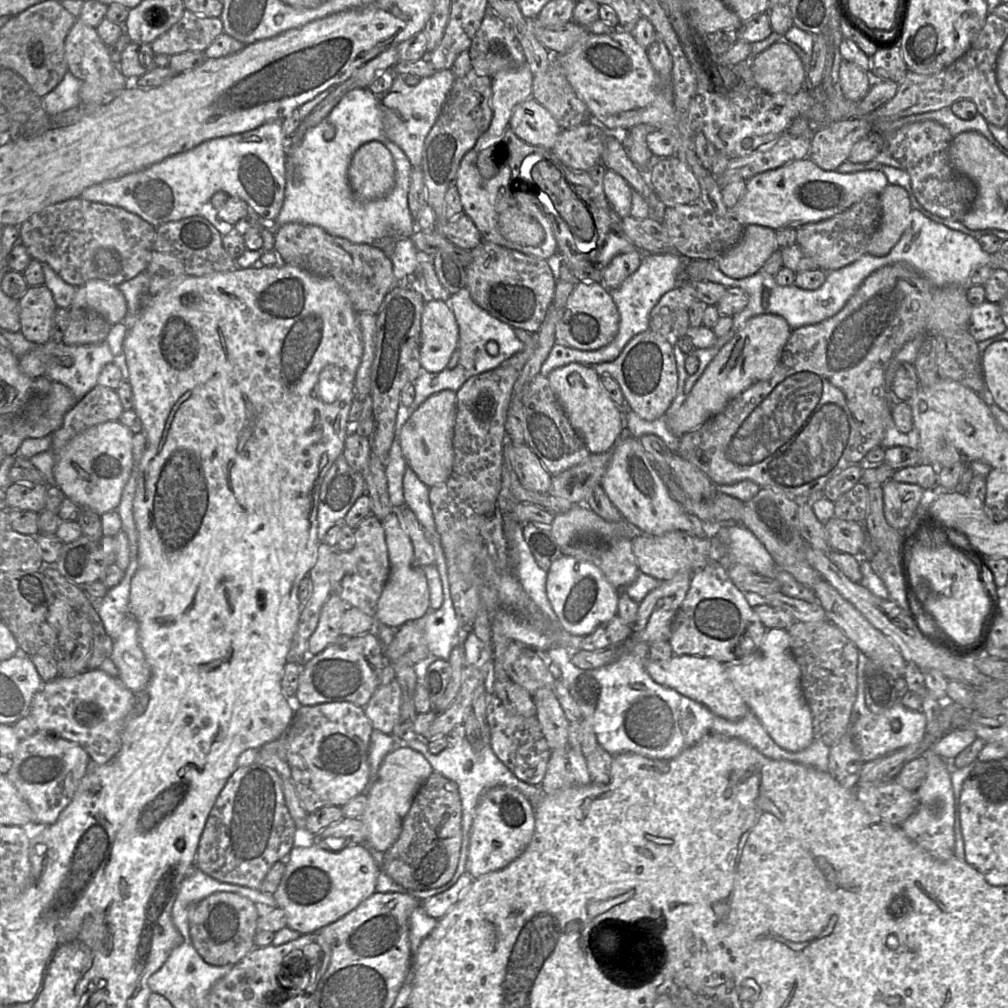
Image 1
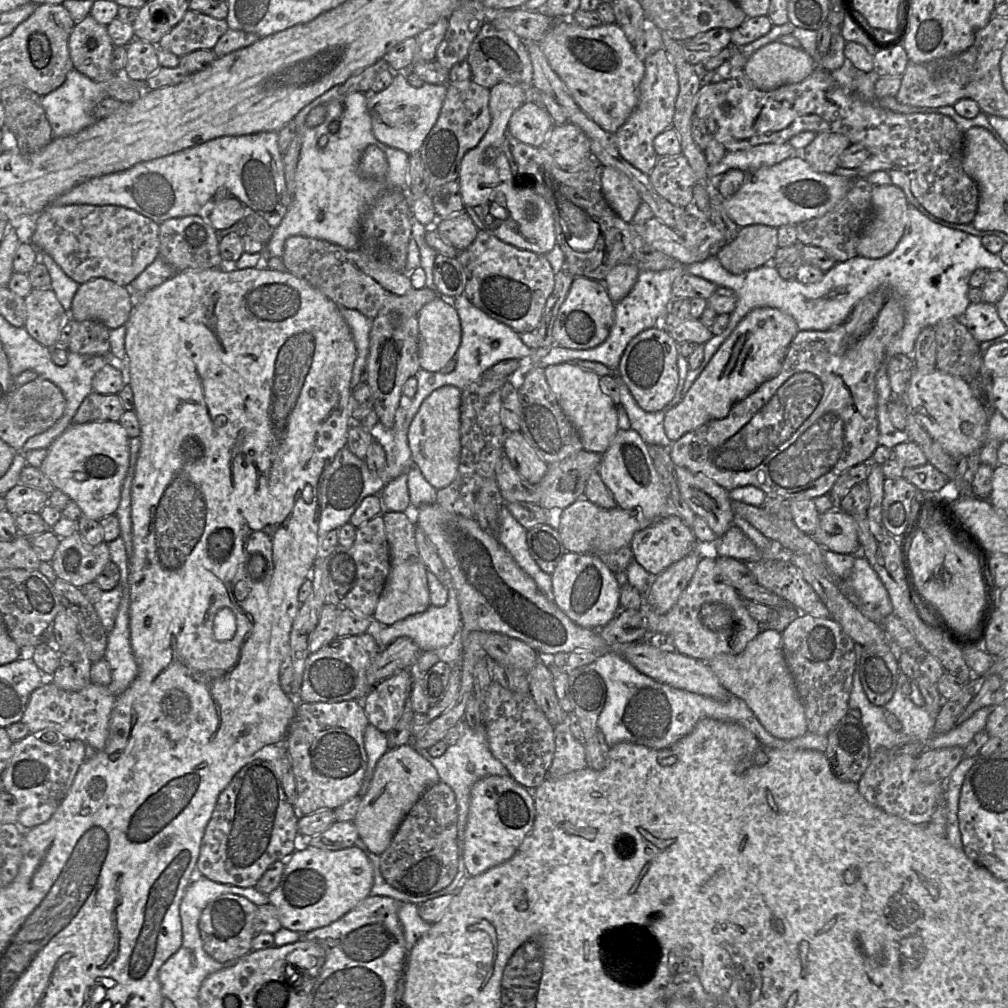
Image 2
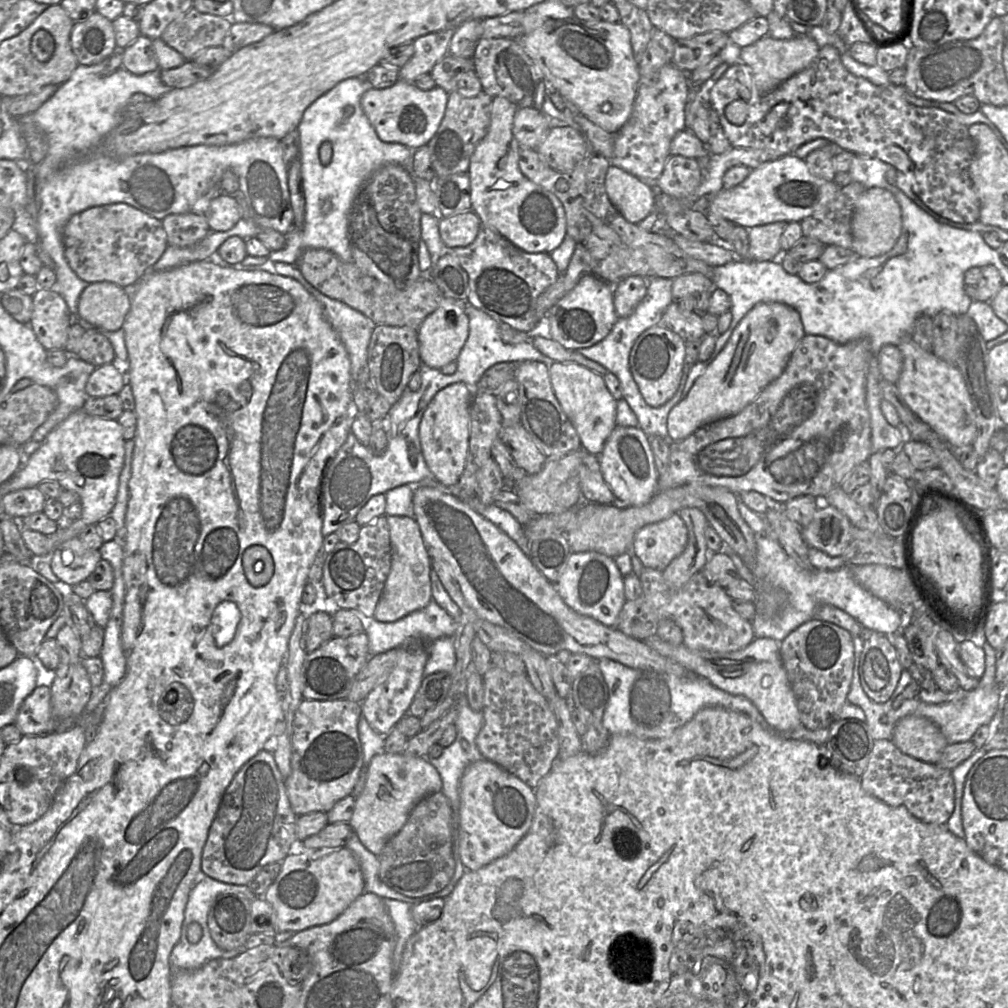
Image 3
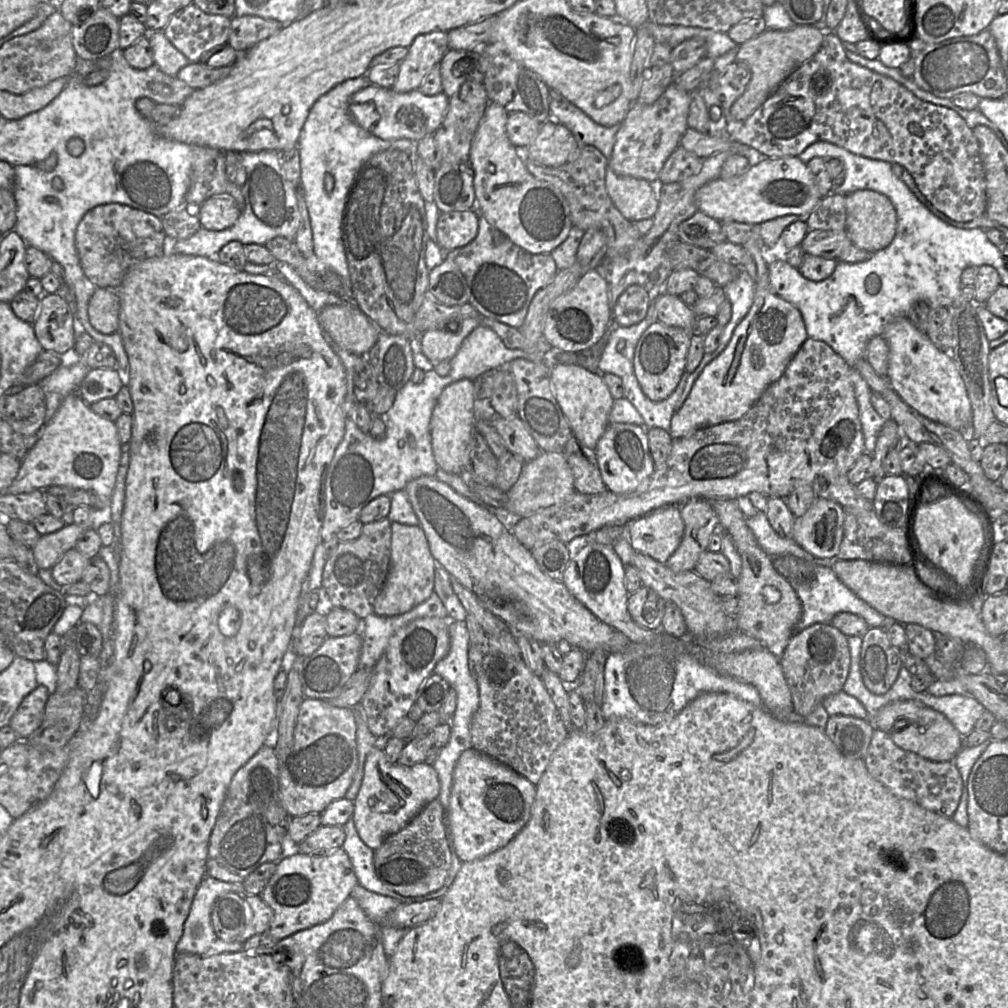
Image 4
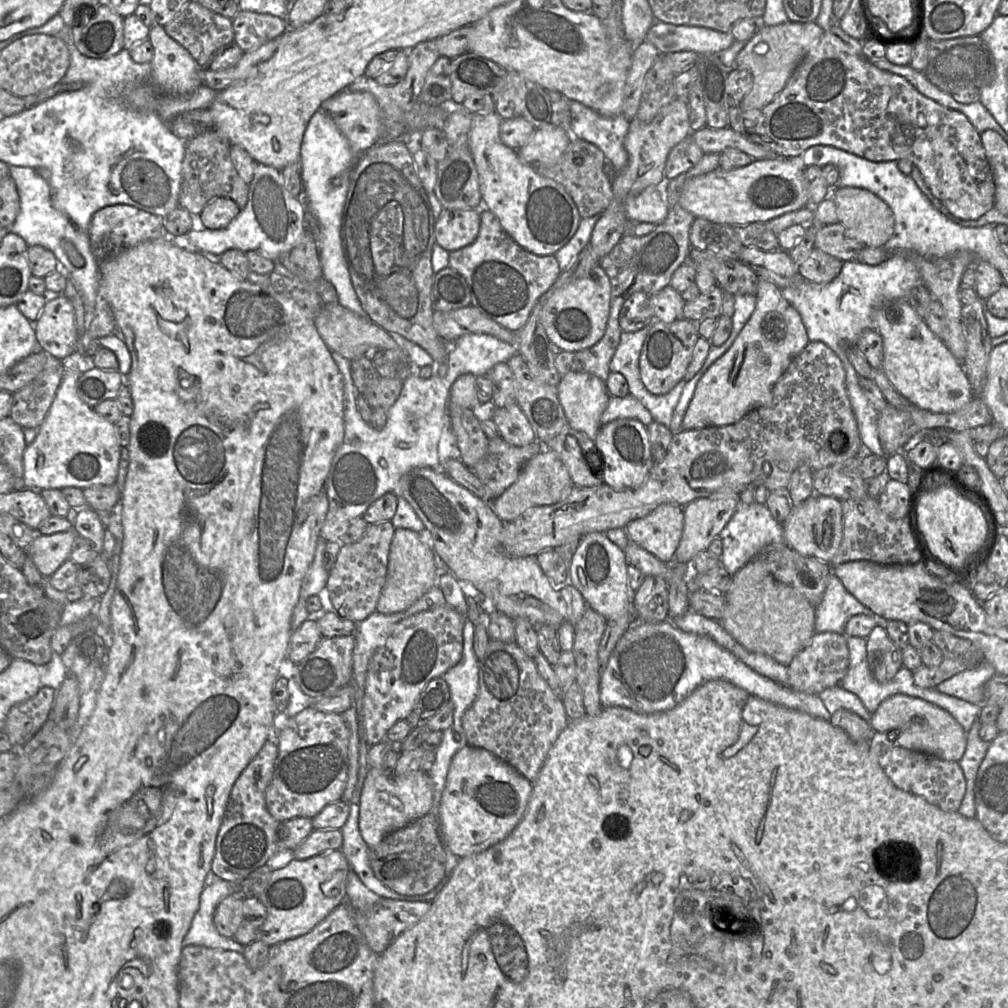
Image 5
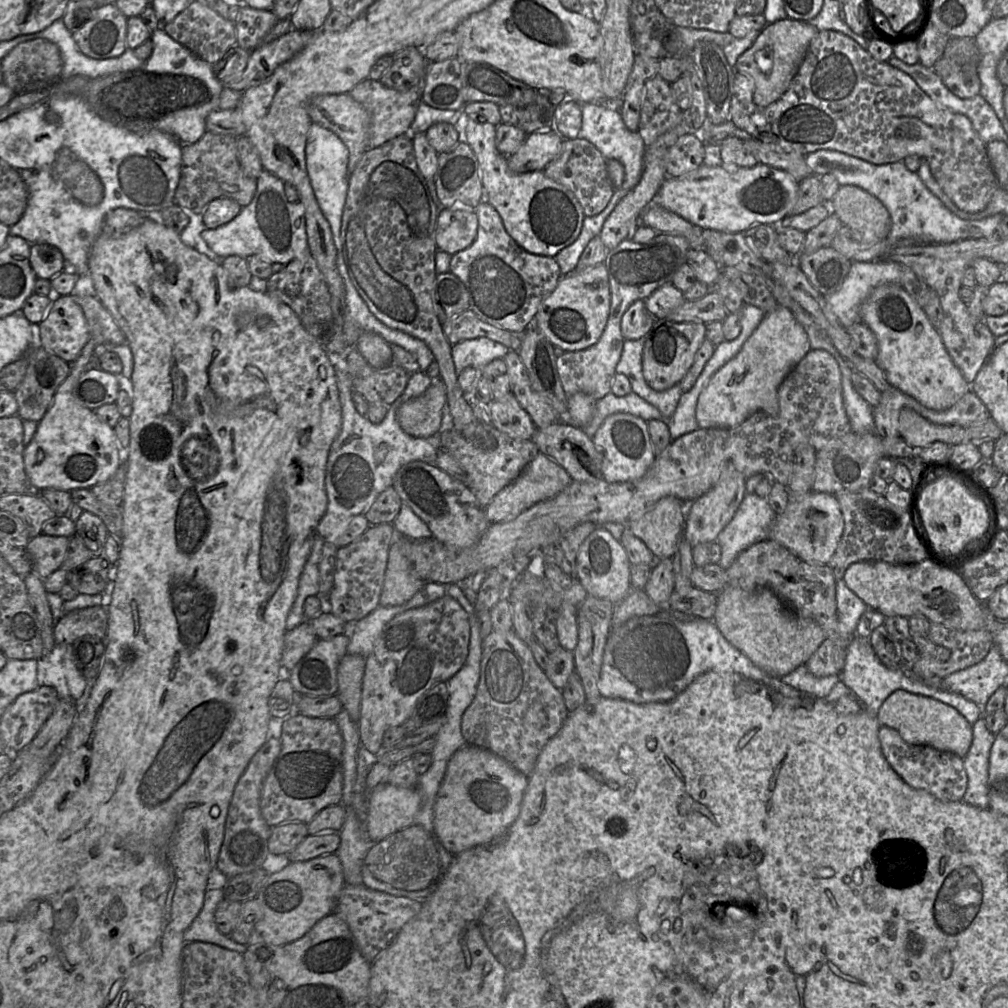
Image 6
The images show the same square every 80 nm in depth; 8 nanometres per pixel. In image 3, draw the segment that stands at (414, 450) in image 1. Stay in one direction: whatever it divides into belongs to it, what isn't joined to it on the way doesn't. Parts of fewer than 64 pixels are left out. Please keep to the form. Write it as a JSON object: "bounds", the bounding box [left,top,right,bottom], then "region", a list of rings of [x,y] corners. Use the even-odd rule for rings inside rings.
{"bounds":[419,382,473,486],"region":[[[462,382],[447,385],[435,394],[419,425],[419,439],[425,462],[432,475],[445,486],[456,484],[465,468],[469,448],[469,409],[472,396],[473,388]]]}

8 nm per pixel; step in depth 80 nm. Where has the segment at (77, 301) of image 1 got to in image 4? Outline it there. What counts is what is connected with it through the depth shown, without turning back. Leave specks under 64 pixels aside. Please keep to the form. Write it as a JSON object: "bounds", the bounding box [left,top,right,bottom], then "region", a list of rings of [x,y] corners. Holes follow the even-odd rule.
{"bounds":[87,288,120,334],"region":[[[96,288],[87,308],[91,326],[103,334],[119,330],[120,299],[114,288]]]}

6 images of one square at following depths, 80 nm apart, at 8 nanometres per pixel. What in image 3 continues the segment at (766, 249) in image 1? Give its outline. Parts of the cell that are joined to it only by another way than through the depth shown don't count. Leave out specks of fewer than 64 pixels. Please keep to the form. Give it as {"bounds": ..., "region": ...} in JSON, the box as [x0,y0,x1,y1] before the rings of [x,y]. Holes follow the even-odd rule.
{"bounds":[749,221,788,260],"region":[[[779,221],[749,228],[749,260],[778,260],[783,253],[780,238],[788,223]]]}

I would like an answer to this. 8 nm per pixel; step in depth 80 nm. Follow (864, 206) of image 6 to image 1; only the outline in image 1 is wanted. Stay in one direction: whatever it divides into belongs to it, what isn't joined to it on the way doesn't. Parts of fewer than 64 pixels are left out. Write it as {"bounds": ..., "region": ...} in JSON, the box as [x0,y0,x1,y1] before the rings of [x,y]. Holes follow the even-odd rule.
{"bounds":[867,184,912,256],"region":[[[888,184],[879,193],[881,221],[873,235],[867,254],[885,256],[898,243],[910,222],[912,205],[907,191],[899,185]]]}

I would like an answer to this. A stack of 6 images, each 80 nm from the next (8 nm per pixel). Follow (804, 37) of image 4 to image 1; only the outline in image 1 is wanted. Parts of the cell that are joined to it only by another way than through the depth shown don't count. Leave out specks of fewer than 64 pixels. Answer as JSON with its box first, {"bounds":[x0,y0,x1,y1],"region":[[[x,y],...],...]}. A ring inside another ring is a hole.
{"bounds":[750,39,806,94],"region":[[[784,39],[773,43],[755,58],[750,58],[750,66],[757,86],[767,93],[795,94],[804,88],[806,75],[803,63]]]}

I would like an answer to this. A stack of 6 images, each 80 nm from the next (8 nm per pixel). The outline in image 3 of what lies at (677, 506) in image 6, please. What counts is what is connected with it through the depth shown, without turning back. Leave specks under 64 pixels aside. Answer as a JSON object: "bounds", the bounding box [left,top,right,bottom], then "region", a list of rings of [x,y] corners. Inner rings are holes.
{"bounds":[630,513,688,571],"region":[[[678,513],[648,524],[634,536],[630,552],[644,567],[663,571],[686,548],[688,530]]]}

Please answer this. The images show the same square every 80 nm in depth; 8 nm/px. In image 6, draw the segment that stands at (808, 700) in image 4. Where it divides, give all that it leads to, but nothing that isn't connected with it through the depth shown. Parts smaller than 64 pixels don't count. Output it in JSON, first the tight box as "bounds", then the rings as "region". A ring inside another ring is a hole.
{"bounds":[804,638,846,677],"region":[[[826,638],[804,665],[816,677],[840,675],[845,665],[846,652]]]}

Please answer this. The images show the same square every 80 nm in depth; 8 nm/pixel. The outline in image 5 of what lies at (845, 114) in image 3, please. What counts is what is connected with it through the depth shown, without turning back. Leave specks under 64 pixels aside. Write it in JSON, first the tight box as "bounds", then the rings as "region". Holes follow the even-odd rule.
{"bounds":[728,32,995,220],"region":[[[824,32],[795,68],[782,91],[765,107],[743,111],[741,102],[753,85],[752,75],[734,66],[728,74],[729,127],[780,158],[795,159],[815,145],[833,146],[874,162],[909,160],[948,211],[962,220],[977,220],[994,207],[995,181],[980,134],[968,118],[922,95],[904,77],[879,69],[858,56],[837,35]]]}

